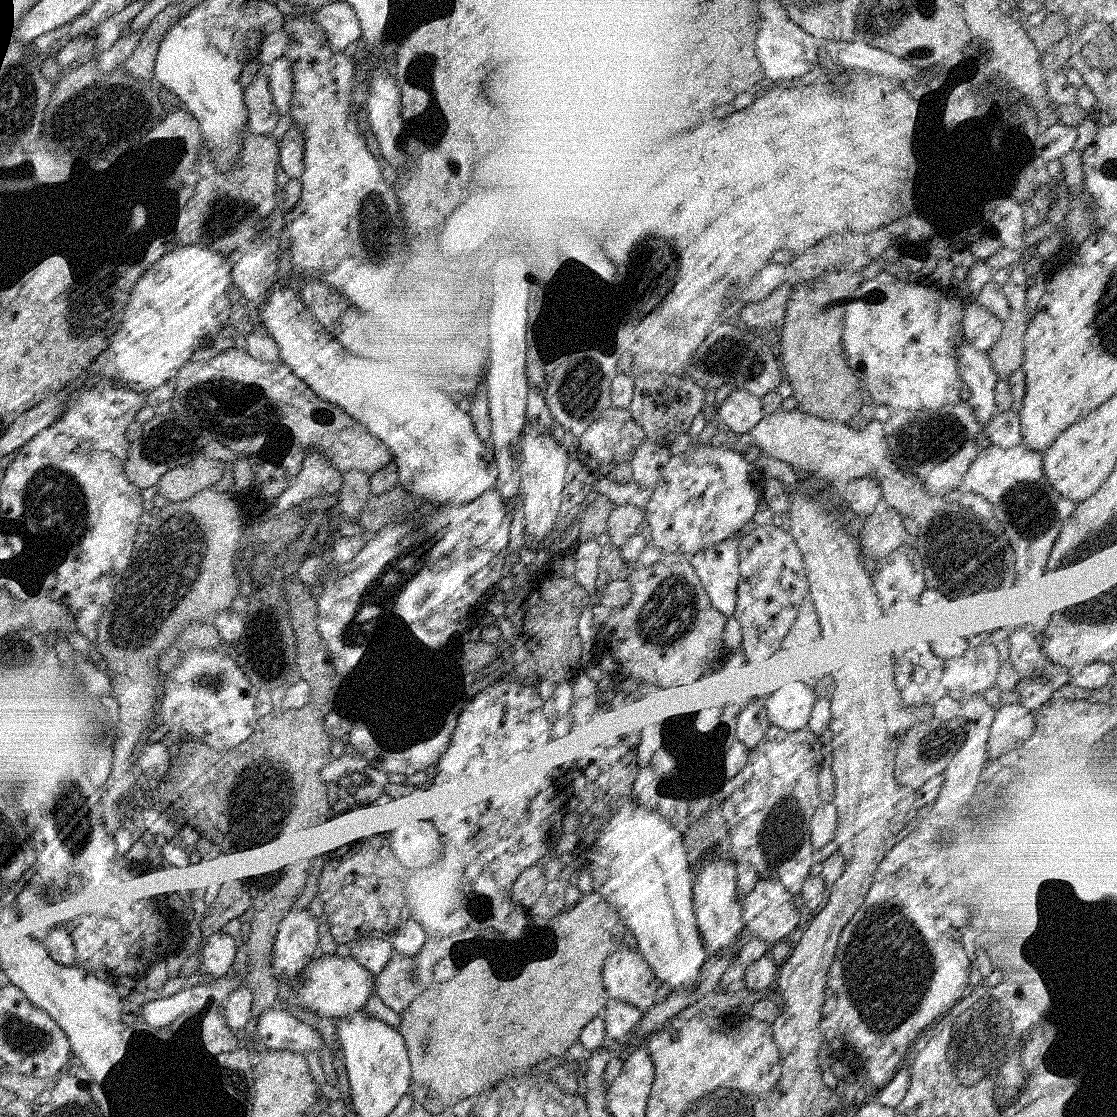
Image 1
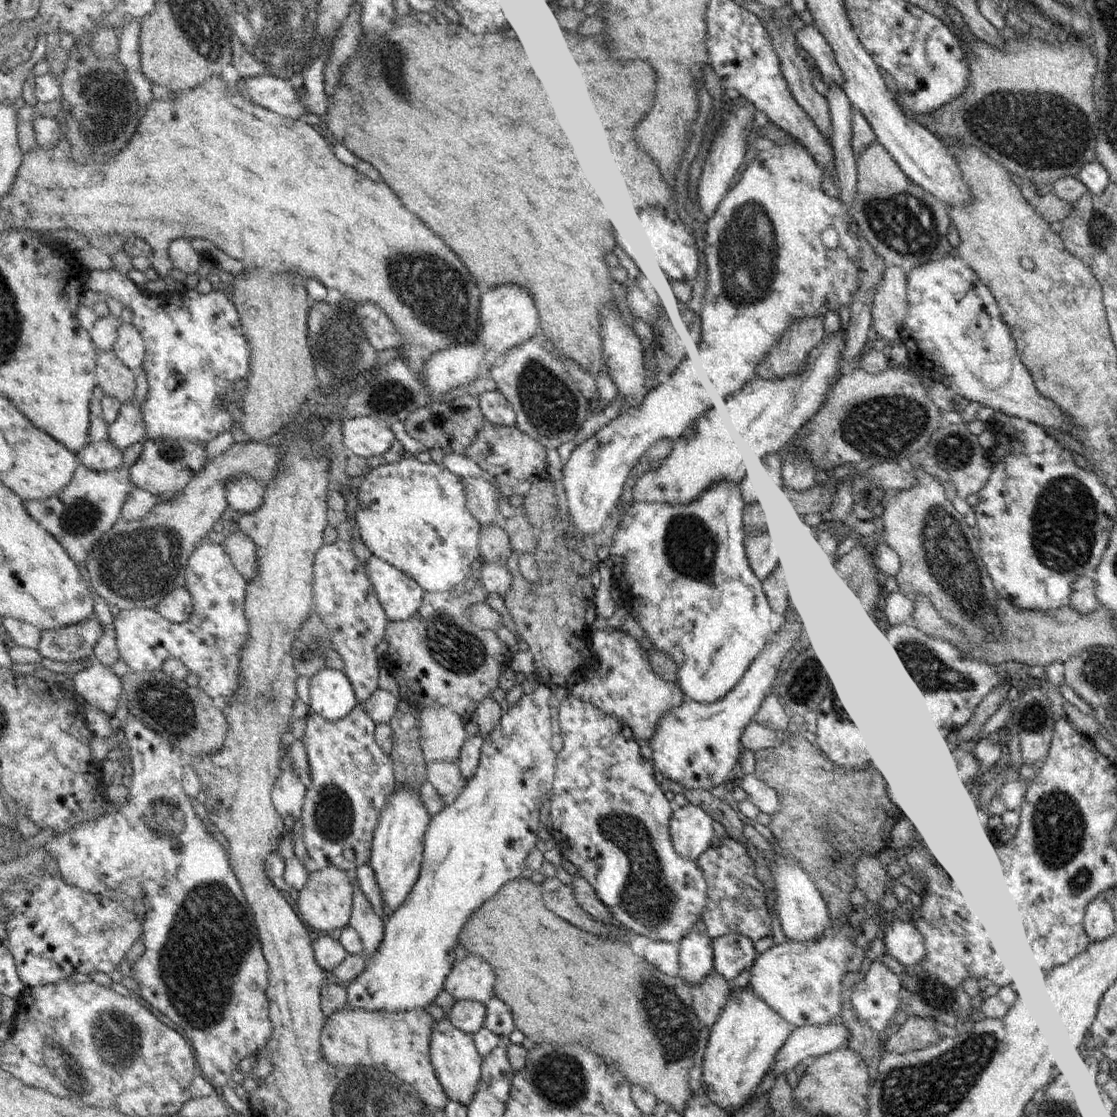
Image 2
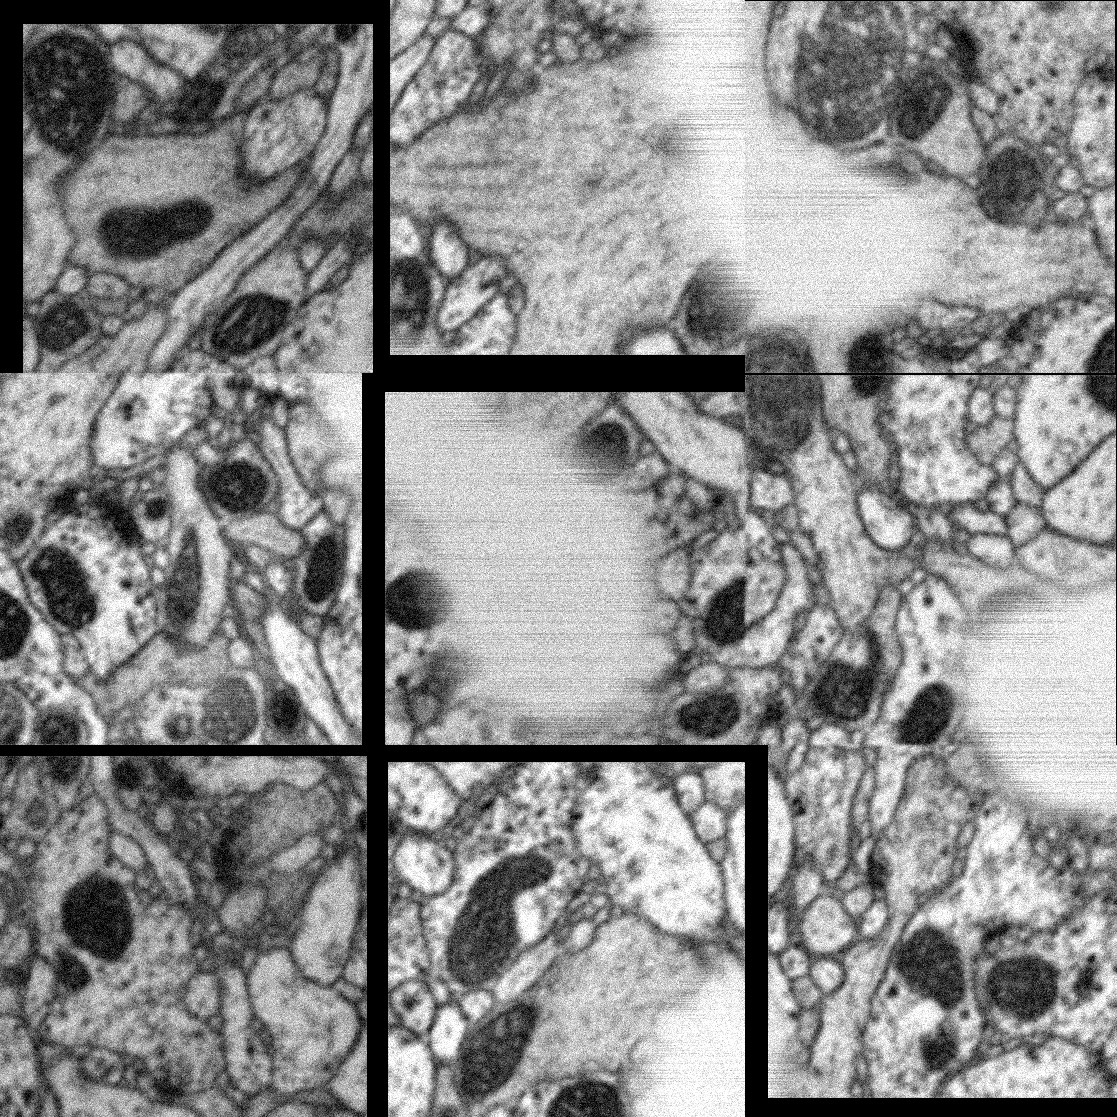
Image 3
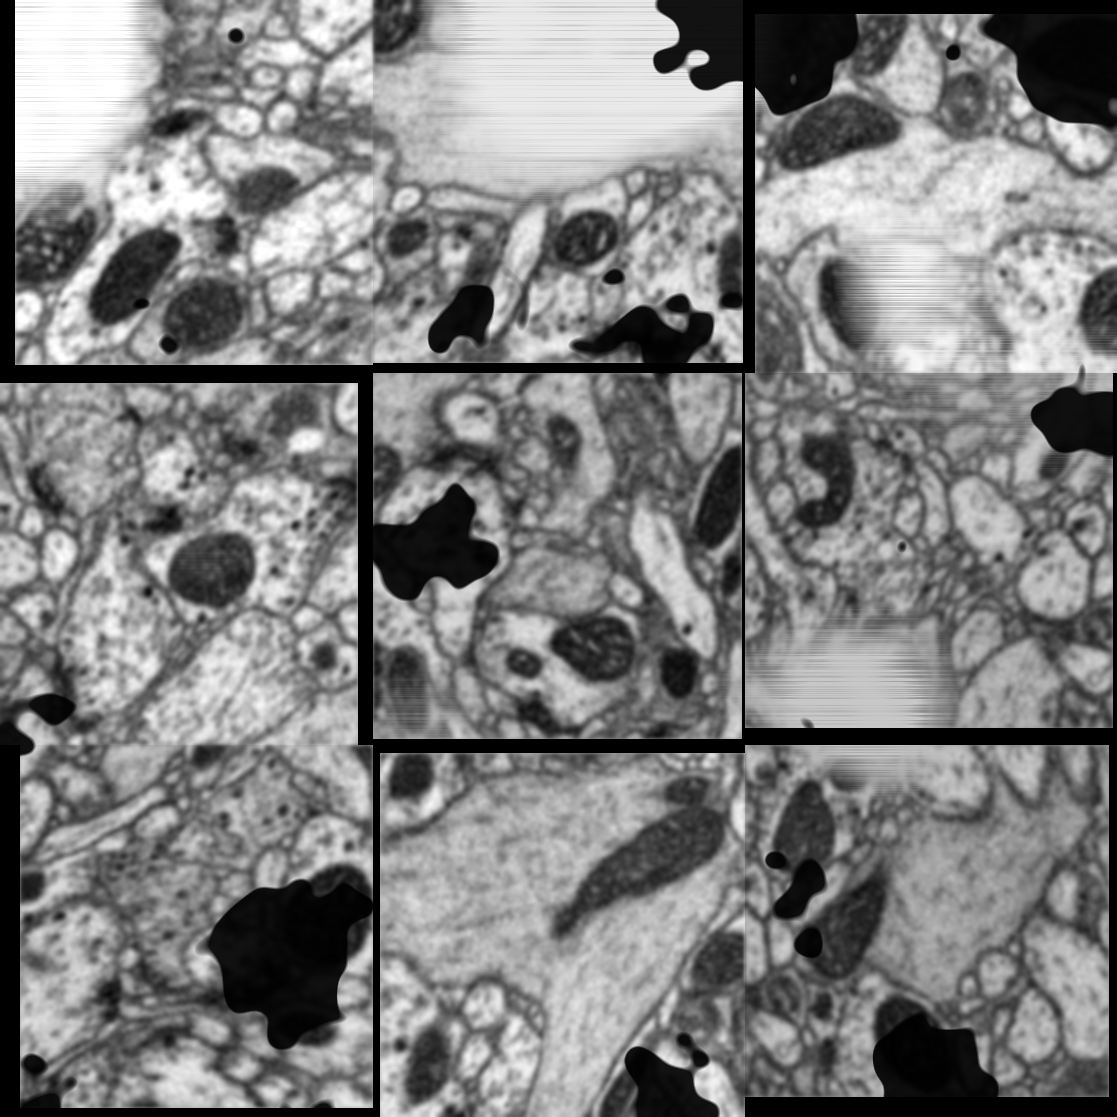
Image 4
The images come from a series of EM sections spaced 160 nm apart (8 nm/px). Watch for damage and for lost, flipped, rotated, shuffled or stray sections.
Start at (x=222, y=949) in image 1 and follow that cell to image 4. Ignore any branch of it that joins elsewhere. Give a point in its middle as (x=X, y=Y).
(x=909, y=508)

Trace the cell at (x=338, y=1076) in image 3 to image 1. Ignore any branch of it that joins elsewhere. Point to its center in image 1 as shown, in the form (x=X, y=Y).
(x=379, y=1072)

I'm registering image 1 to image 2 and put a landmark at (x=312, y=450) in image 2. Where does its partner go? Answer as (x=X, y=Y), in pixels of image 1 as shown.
(x=795, y=429)

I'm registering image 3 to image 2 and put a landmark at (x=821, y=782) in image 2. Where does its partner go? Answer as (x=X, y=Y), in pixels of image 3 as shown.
(x=273, y=822)

